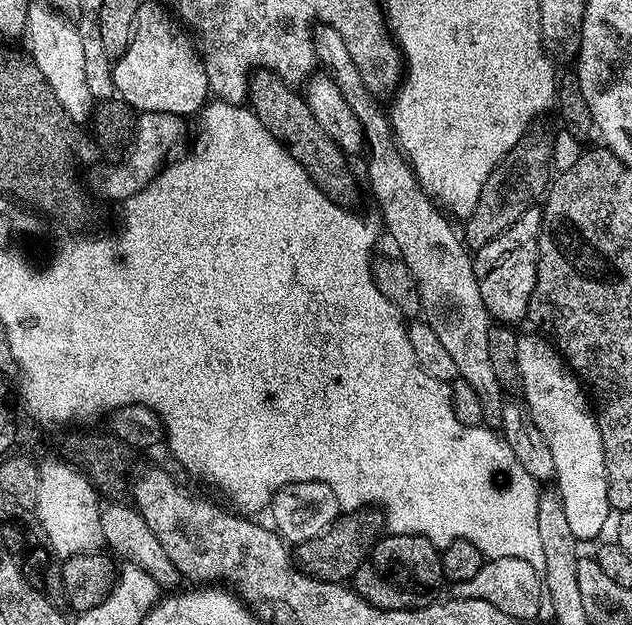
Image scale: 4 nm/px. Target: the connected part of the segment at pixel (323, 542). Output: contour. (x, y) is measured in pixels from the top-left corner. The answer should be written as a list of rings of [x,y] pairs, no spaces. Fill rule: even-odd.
[[[375,508],[340,513],[323,534],[294,547],[294,561],[303,573],[310,574],[313,578],[319,578],[323,582],[346,583],[354,577],[357,568],[366,560],[367,553],[375,545],[384,526],[385,519]]]

